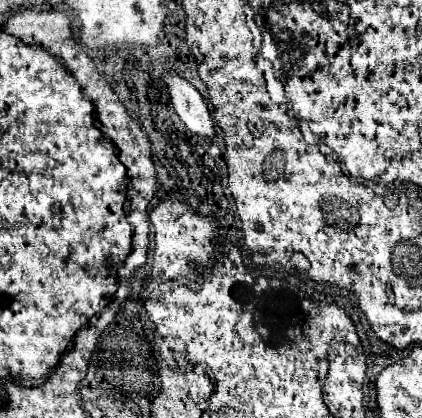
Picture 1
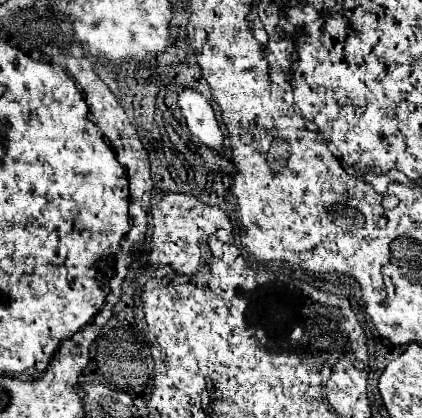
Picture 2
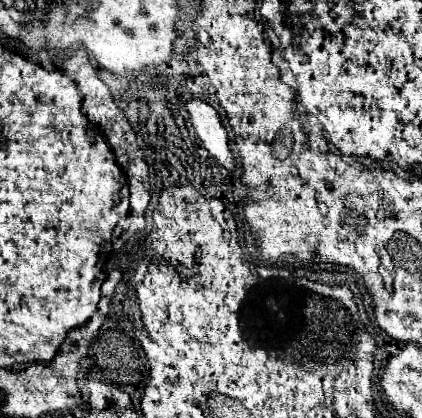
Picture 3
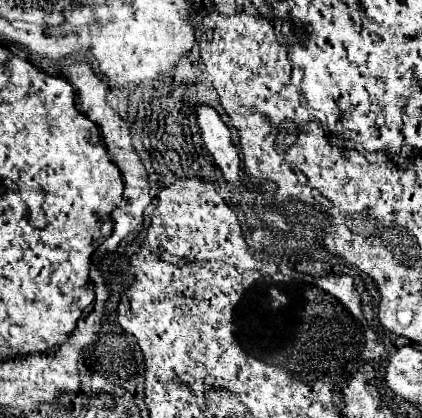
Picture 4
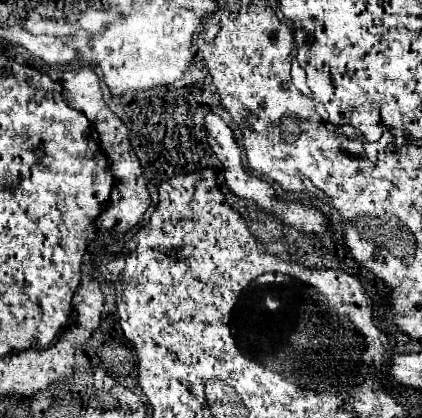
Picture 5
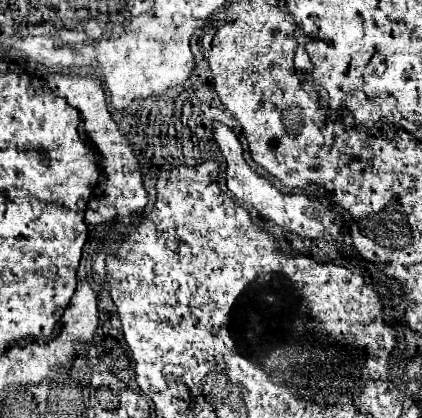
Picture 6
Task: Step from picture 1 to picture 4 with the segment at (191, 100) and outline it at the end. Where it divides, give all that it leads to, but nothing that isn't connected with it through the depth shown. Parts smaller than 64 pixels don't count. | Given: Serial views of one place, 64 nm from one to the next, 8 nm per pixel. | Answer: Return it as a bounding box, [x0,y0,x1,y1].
[194,106,246,188]

